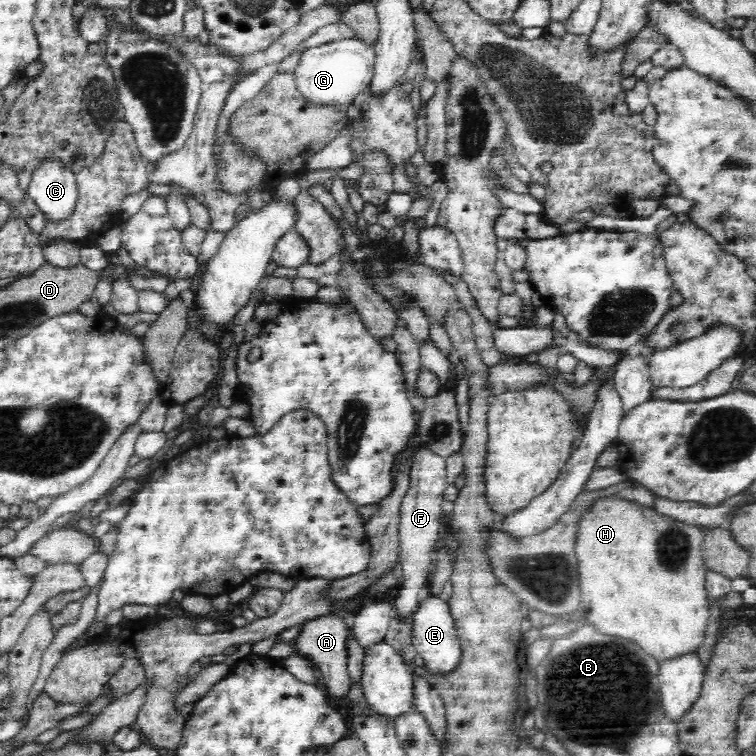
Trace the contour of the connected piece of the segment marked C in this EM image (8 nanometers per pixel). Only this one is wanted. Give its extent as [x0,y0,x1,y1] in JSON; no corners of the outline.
[26,157,77,219]

